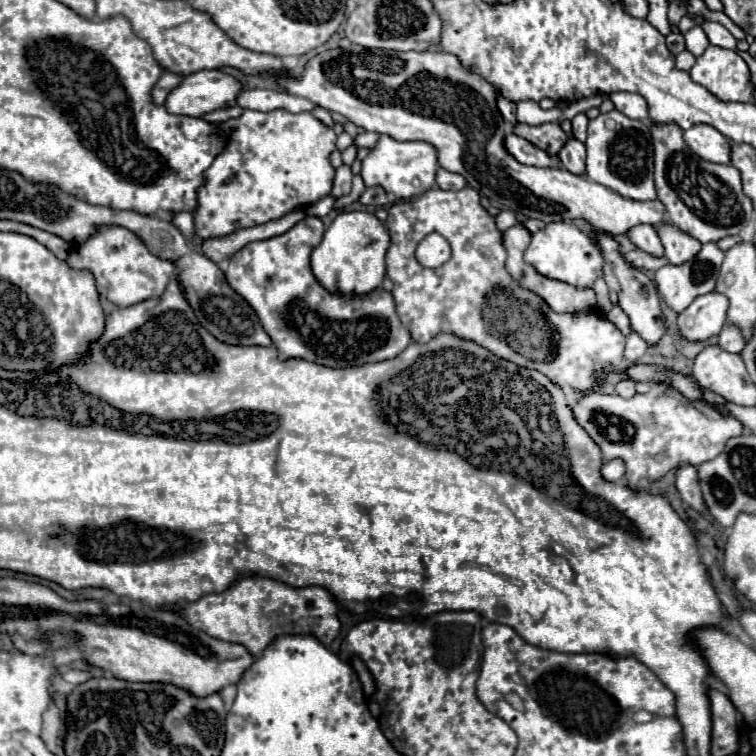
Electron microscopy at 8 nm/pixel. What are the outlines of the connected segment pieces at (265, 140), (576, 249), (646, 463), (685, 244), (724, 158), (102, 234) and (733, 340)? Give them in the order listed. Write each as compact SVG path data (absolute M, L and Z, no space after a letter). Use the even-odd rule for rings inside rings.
M281 108L271 112L245 110L241 118L225 122L223 132L227 134L227 148L215 158L211 168L205 172L207 182L199 188L195 232L201 238L227 236L237 228L265 224L269 220L285 216L291 210L305 210L307 206L315 204L331 192L335 168L329 162L329 154L335 150L337 134L333 132L333 128L319 122L311 112L293 114ZM227 178L231 178L229 184L225 184Z
M551 222L543 230L535 232L529 248L525 250L525 262L533 264L539 274L563 280L577 288L589 288L599 276L603 276L601 250L583 230L569 222Z
M655 384L649 394L637 394L631 400L625 400L617 394L607 396L601 392L587 392L583 394L581 402L573 406L573 414L577 422L589 432L589 436L599 444L603 450L603 460L623 458L627 464L625 480L629 486L637 488L641 478L657 480L665 476L669 470L679 468L681 464L699 466L717 454L721 454L725 442L733 436L745 434L745 426L727 412L719 412L705 400L689 400L679 394L669 384ZM595 414L617 416L627 420L635 426L635 438L629 442L611 442L603 430L595 424Z
M663 222L663 226L655 226L655 230L671 264L683 264L695 258L695 254L701 250L701 242L695 242L695 238L683 234L683 230L679 230L677 226L671 226L671 222Z
M699 124L699 126L691 126L689 130L683 132L687 146L703 160L709 162L717 162L717 164L729 164L731 158L731 144L729 140L719 134L719 130L715 130L713 126L707 124Z
M99 226L87 242L71 248L67 264L71 268L91 270L99 294L117 306L133 306L149 298L159 298L177 270L171 260L153 256L141 238L123 226Z
M725 322L723 330L719 332L719 346L727 352L741 352L745 346L743 334L739 334L739 326L731 326L731 322Z

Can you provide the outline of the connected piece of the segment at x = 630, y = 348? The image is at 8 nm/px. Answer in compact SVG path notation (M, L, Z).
M635 330L629 332L627 336L627 346L625 346L625 358L629 362L639 360L647 350L647 342L643 342L643 338L639 338L639 334L635 334Z

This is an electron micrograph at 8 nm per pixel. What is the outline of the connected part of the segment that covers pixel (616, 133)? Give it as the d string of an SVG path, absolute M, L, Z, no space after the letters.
M611 110L589 120L587 126L587 176L597 184L631 200L657 200L653 184L653 140L645 122Z

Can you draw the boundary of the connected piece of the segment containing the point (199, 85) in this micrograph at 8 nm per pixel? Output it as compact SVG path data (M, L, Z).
M201 70L183 78L167 96L165 108L171 114L203 116L219 108L235 106L243 84L223 70Z

